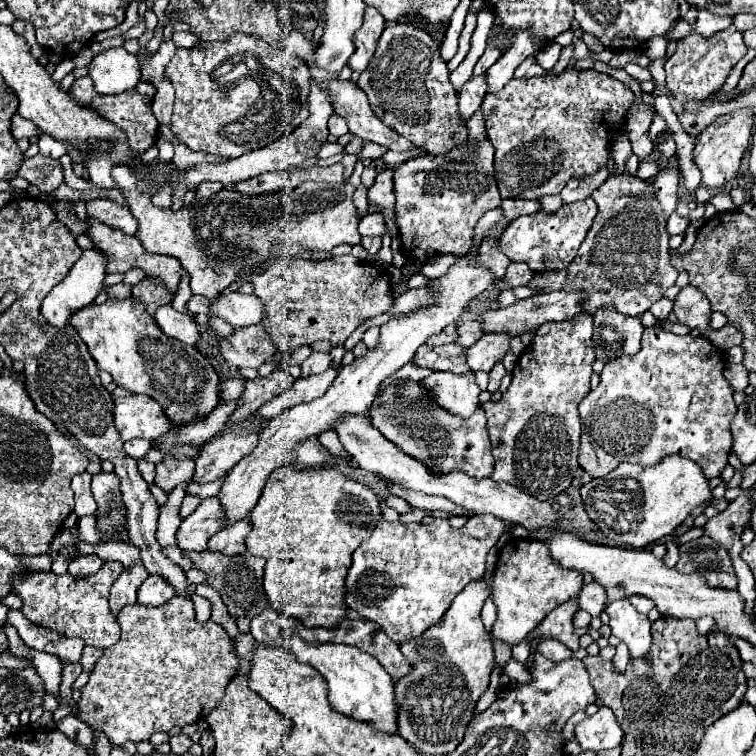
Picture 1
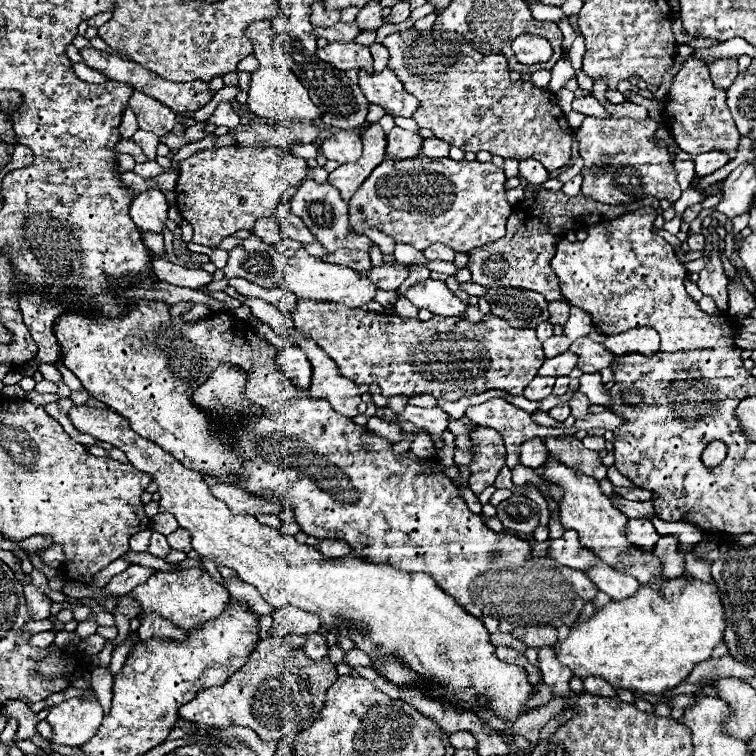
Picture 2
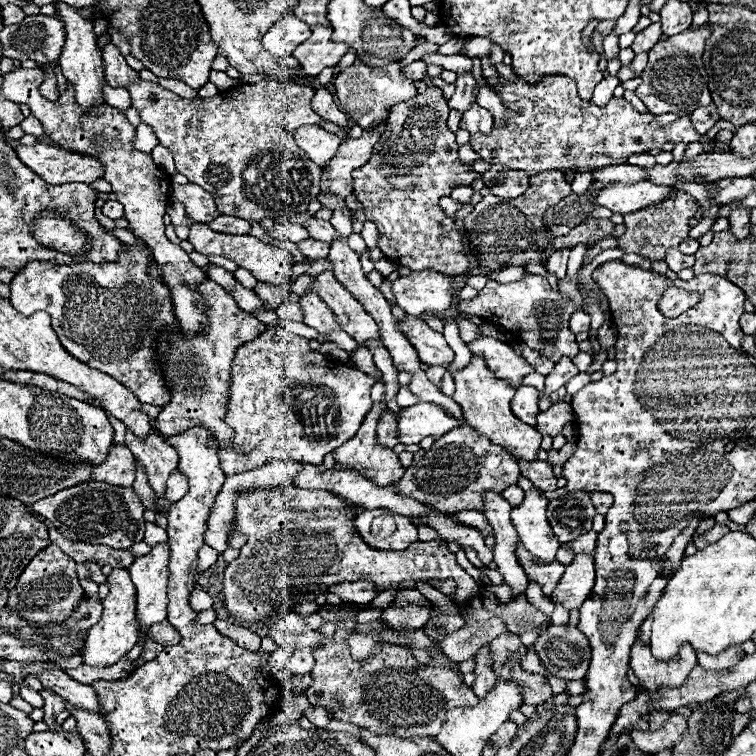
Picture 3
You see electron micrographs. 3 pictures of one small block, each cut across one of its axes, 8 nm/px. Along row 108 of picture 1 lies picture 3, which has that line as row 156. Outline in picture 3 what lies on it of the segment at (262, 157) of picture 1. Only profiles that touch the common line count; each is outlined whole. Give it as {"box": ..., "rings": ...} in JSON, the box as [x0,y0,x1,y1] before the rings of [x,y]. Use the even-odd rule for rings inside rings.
{"box":[294,126,340,166],"rings":[[[302,126],[294,134],[294,142],[302,148],[318,166],[324,166],[338,150],[340,138],[320,126]]]}

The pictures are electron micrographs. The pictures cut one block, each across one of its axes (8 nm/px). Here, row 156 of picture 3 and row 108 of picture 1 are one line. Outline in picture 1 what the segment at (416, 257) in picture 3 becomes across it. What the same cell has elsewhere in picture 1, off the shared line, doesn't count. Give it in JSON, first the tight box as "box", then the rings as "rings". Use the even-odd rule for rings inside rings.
{"box":[358,24,468,154],"rings":[[[390,24],[376,46],[368,68],[360,74],[358,86],[366,92],[372,112],[394,132],[398,132],[410,140],[418,148],[426,148],[430,154],[444,154],[454,148],[454,144],[462,144],[468,138],[466,122],[460,118],[456,90],[448,80],[446,62],[440,58],[440,44],[434,42],[428,32],[412,26],[412,24]]]}

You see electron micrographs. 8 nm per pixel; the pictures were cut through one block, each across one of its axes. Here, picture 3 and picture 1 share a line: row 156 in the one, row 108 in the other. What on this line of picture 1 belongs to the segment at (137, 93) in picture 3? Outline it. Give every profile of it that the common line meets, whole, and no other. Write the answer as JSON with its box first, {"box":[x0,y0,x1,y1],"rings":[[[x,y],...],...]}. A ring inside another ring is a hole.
{"box":[166,34,310,158],"rings":[[[240,34],[232,36],[232,40],[226,42],[196,44],[190,50],[178,48],[174,58],[166,66],[166,72],[176,88],[172,132],[190,150],[220,154],[224,158],[238,158],[246,152],[272,144],[276,138],[288,136],[292,132],[292,112],[294,112],[294,130],[308,116],[306,110],[306,100],[310,94],[308,66],[280,48],[272,48],[270,44],[264,44],[264,40],[256,40],[254,36]],[[226,124],[230,124],[230,130],[220,130]]]}

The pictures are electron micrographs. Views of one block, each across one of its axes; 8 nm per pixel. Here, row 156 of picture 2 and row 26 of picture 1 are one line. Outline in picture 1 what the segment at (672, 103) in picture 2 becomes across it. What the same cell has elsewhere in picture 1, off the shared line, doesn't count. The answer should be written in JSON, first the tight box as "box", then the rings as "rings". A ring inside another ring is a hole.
{"box":[666,26,746,104],"rings":[[[734,26],[714,34],[712,38],[702,38],[700,34],[690,34],[678,42],[676,52],[666,60],[666,88],[670,94],[686,104],[690,100],[706,100],[708,96],[716,94],[722,84],[726,82],[730,70],[736,66],[736,62],[746,54],[744,40],[740,40],[742,32],[738,32]]]}

